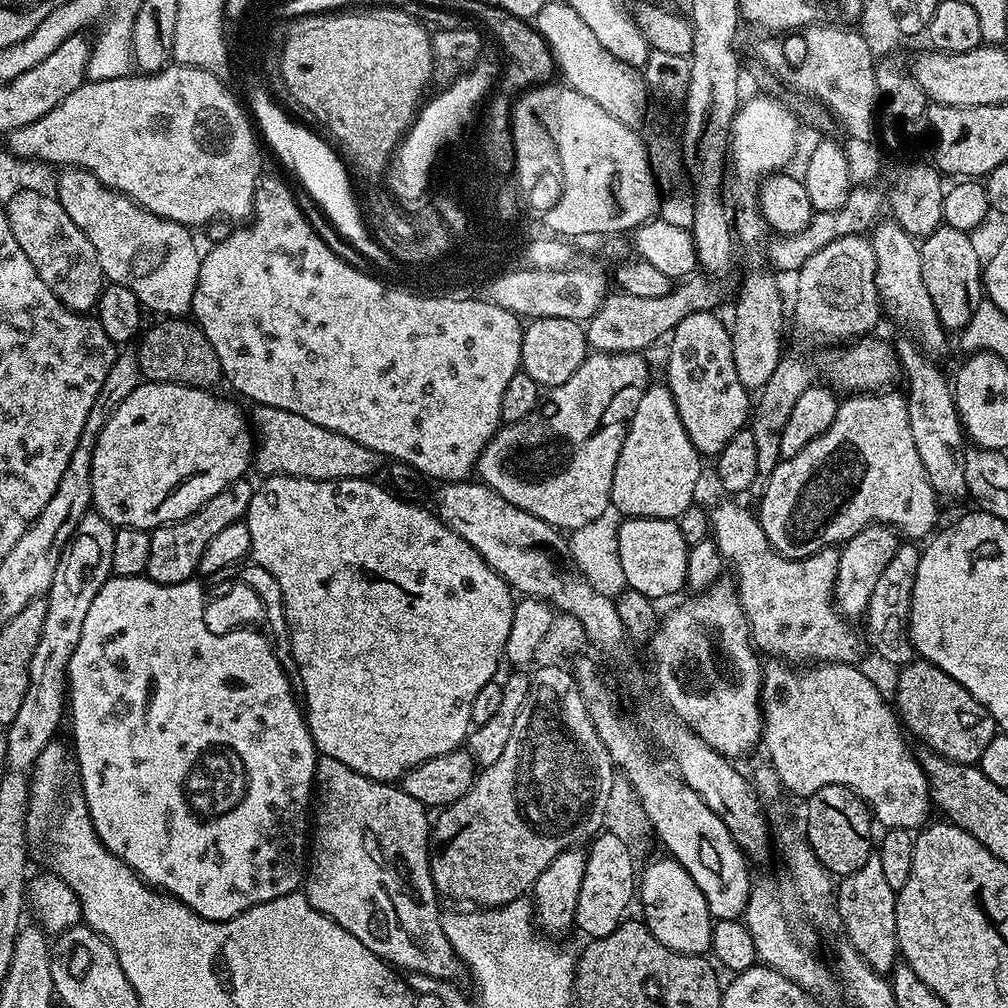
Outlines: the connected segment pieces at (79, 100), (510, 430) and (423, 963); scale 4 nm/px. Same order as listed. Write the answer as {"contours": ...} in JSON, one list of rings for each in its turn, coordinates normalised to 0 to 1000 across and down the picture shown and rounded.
{"contours":[[[[177,63],[150,73],[84,81],[69,97],[54,105],[50,113],[42,113],[38,121],[7,132],[6,147],[22,158],[83,167],[97,181],[127,194],[146,210],[184,224],[203,224],[218,215],[227,220],[242,220],[250,213],[254,184],[260,178],[260,143],[243,104],[238,104],[221,82],[212,72]]],[[[587,349],[569,372],[558,383],[543,386],[536,400],[522,415],[509,421],[500,421],[492,434],[478,446],[472,468],[502,498],[510,498],[514,506],[538,514],[553,526],[568,526],[588,518],[604,507],[607,499],[609,462],[617,446],[619,432],[623,430],[625,403],[643,386],[643,361],[633,349]]],[[[317,750],[314,753],[312,782],[315,789],[312,794],[312,816],[308,821],[308,848],[304,853],[304,868],[300,878],[302,890],[306,892],[308,899],[312,899],[312,903],[315,903],[326,909],[331,915],[335,915],[335,919],[339,919],[339,923],[351,927],[351,931],[355,931],[355,935],[359,935],[359,938],[363,938],[363,942],[367,942],[378,952],[394,961],[405,966],[414,964],[439,974],[451,973],[451,968],[455,966],[456,962],[458,964],[458,955],[440,926],[438,900],[437,901],[438,893],[433,884],[433,877],[429,873],[426,803],[411,792],[407,792],[407,788],[403,788],[400,781],[389,776],[363,772],[359,768],[355,768],[355,764],[347,764],[347,760],[335,756],[335,752],[326,750]]]]}

